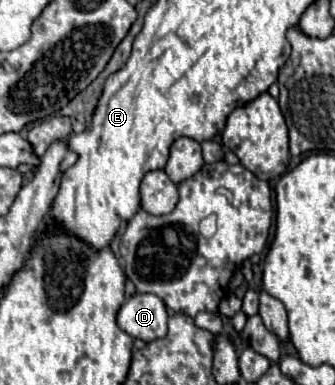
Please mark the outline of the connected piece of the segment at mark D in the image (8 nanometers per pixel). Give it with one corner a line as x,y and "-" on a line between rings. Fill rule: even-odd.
135,294
119,308
117,324
129,336
151,342
167,334
167,308
159,296

